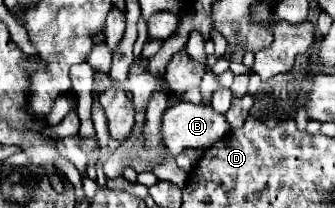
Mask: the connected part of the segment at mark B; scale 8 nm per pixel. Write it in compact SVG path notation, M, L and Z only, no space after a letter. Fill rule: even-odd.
M178 101L172 107L168 107L162 115L162 147L166 149L166 155L180 155L184 149L208 149L222 141L226 137L226 117L216 113L210 105L192 105L186 101Z

